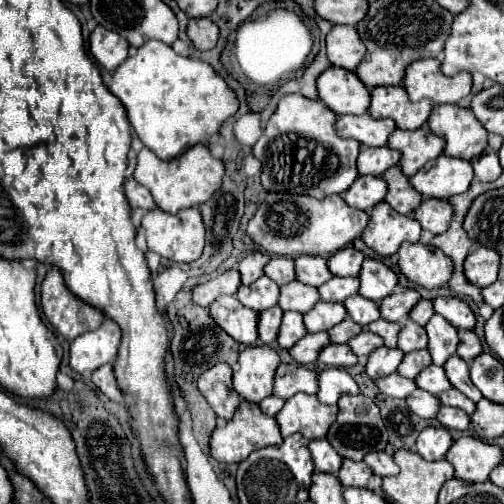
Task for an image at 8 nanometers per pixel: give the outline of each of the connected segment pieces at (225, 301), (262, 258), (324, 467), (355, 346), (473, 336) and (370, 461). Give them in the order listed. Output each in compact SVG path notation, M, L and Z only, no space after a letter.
M220 296L210 306L210 314L218 326L222 326L234 340L242 344L254 344L256 338L256 322L260 312L248 310L240 306L236 296Z
M254 252L248 254L240 264L238 264L238 272L242 274L242 284L248 286L252 282L256 282L256 278L264 276L264 266L270 262L268 254L262 252Z
M326 438L308 442L308 448L312 452L312 460L316 464L316 470L328 472L334 476L338 474L338 470L342 466L342 458L340 458L340 454L336 454L336 450L332 450L332 444Z
M362 330L358 336L348 340L348 346L352 348L352 352L356 356L368 356L368 354L372 354L372 350L384 346L384 340L376 334L372 334L370 330Z
M460 330L458 336L460 336L460 344L458 344L456 354L464 358L466 362L472 362L482 352L482 342L478 334L474 330Z
M386 450L380 452L372 452L364 456L364 462L374 470L374 474L378 476L396 476L400 472L400 468L394 462L394 456Z

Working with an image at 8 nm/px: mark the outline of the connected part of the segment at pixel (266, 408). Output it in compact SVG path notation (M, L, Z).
M268 396L264 398L264 402L260 402L260 408L262 412L266 412L268 416L276 416L284 406L284 400L282 398L276 398L276 396Z

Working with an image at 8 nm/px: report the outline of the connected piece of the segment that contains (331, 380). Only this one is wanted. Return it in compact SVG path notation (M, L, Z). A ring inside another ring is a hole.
M324 368L318 374L318 400L324 404L336 404L344 394L360 394L356 380L344 368Z

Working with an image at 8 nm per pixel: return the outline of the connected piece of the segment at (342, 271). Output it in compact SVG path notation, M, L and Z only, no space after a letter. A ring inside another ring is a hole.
M342 248L328 258L328 268L334 276L358 276L364 254L356 248Z

